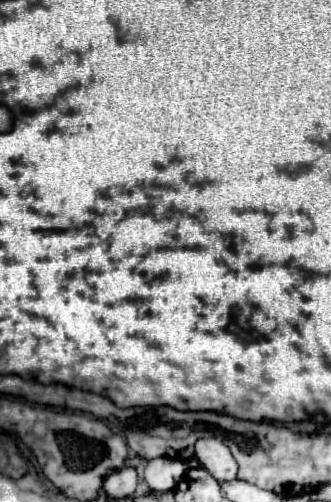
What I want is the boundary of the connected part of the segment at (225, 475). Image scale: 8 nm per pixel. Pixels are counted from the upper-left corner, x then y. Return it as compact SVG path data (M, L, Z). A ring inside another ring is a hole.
M199 439L195 443L195 459L201 469L209 471L219 483L233 481L237 475L237 463L229 447L219 439Z

